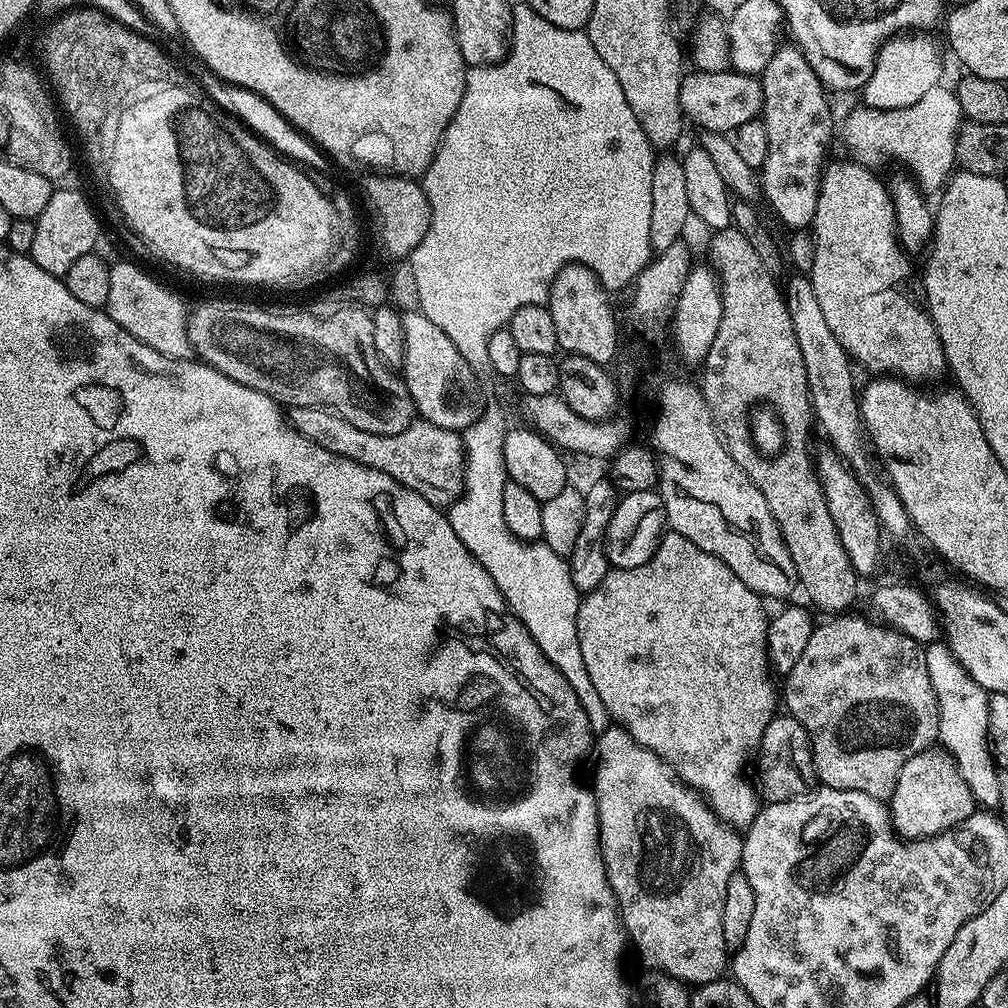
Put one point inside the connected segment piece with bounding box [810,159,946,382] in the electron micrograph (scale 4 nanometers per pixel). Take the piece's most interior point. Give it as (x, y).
(860, 273)

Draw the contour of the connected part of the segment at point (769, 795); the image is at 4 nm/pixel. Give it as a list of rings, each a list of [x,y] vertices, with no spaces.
[[[777,714],[772,717],[770,726],[762,733],[762,742],[754,753],[754,768],[756,764],[756,776],[754,775],[754,787],[759,799],[764,804],[777,804],[778,802],[790,802],[799,796],[807,796],[817,787],[816,767],[812,761],[812,743],[802,726],[793,716]]]

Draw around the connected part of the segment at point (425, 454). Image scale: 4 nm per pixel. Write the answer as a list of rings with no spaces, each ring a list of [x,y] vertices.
[[[294,406],[287,409],[286,419],[302,438],[310,438],[314,446],[322,446],[322,450],[330,450],[330,454],[338,454],[342,458],[350,458],[350,462],[358,462],[362,466],[370,466],[382,474],[390,474],[402,486],[422,494],[431,504],[451,506],[464,491],[464,437],[460,432],[451,432],[442,426],[434,426],[423,418],[413,419],[398,434],[370,434],[370,430],[358,430],[354,422],[346,422],[331,408],[315,408],[314,406]]]

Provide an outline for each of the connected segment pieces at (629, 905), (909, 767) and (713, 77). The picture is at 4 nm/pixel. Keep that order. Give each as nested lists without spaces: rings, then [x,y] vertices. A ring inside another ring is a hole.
[[[610,726],[599,733],[594,740],[594,756],[595,752],[600,853],[631,947],[636,947],[645,969],[665,972],[686,986],[721,979],[730,964],[730,950],[722,938],[722,906],[726,903],[726,885],[741,867],[741,833],[721,820],[700,792],[685,784],[657,752],[638,743],[623,726]]]
[[[940,746],[914,754],[914,758],[906,762],[890,801],[892,827],[904,842],[927,840],[939,836],[941,832],[949,832],[970,818],[977,808],[970,786],[966,786],[966,782],[962,782],[962,774],[958,774],[954,758]]]
[[[729,70],[727,72],[697,71],[697,76],[685,75],[680,88],[680,104],[689,121],[697,120],[701,129],[707,132],[735,133],[737,128],[746,126],[757,119],[764,111],[764,85],[755,76],[744,72]]]

